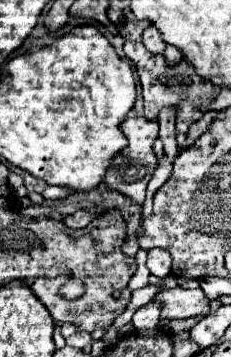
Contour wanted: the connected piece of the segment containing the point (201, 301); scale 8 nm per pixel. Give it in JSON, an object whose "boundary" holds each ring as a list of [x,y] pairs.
{"boundary":[[[167,289],[159,291],[157,301],[163,303],[161,317],[163,319],[187,319],[197,315],[209,315],[209,299],[201,289]]]}

